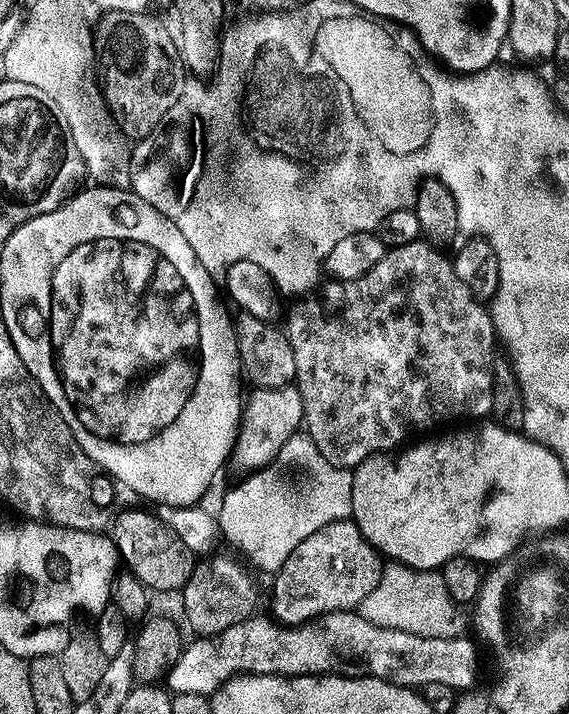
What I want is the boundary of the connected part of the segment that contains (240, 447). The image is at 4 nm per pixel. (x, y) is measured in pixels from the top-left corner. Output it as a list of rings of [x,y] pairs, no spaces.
[[[295,386],[252,388],[249,393],[248,401],[245,399],[242,404],[240,423],[235,429],[235,440],[230,451],[230,463],[240,474],[254,472],[271,464],[282,446],[286,446],[288,439],[301,431],[304,423],[302,398]]]

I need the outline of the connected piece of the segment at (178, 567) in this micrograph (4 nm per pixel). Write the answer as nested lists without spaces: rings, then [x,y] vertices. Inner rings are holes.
[[[120,512],[112,524],[110,535],[116,544],[123,567],[153,593],[179,593],[190,578],[194,554],[186,546],[182,546],[180,539],[161,522],[159,515],[150,516],[146,512]]]

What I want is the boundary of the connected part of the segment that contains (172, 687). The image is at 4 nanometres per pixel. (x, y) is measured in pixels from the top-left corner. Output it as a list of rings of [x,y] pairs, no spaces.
[[[359,611],[328,612],[327,615],[308,621],[307,624],[281,624],[267,615],[253,614],[247,620],[222,630],[222,634],[202,636],[193,639],[193,644],[185,643],[179,658],[166,673],[169,693],[185,692],[211,697],[231,676],[244,674],[270,674],[271,676],[373,676],[391,684],[401,684],[404,688],[419,689],[429,684],[441,684],[453,690],[468,690],[476,680],[476,667],[480,660],[476,657],[476,644],[463,634],[454,636],[419,636],[401,628],[382,628],[370,622]]]

